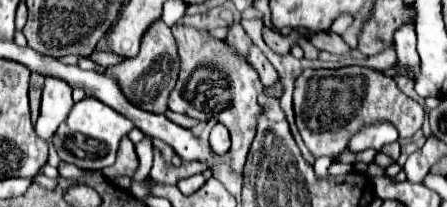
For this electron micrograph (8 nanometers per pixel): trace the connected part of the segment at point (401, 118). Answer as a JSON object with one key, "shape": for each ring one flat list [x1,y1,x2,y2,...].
{"shape":[[350,65,350,67,342,67,342,69,334,69,334,71,306,71,296,79,296,89,294,89,294,113,296,113,296,125,298,131,306,143,306,147,310,149,310,153,314,157,336,157,342,151,348,149,348,141,350,137,364,125,364,123,372,123,372,121,392,121,394,127,398,129,400,137,412,137,424,121,424,109,412,101,410,97,406,97,396,81,392,77,382,75,380,71,372,71,370,67,358,67,358,65]]}

